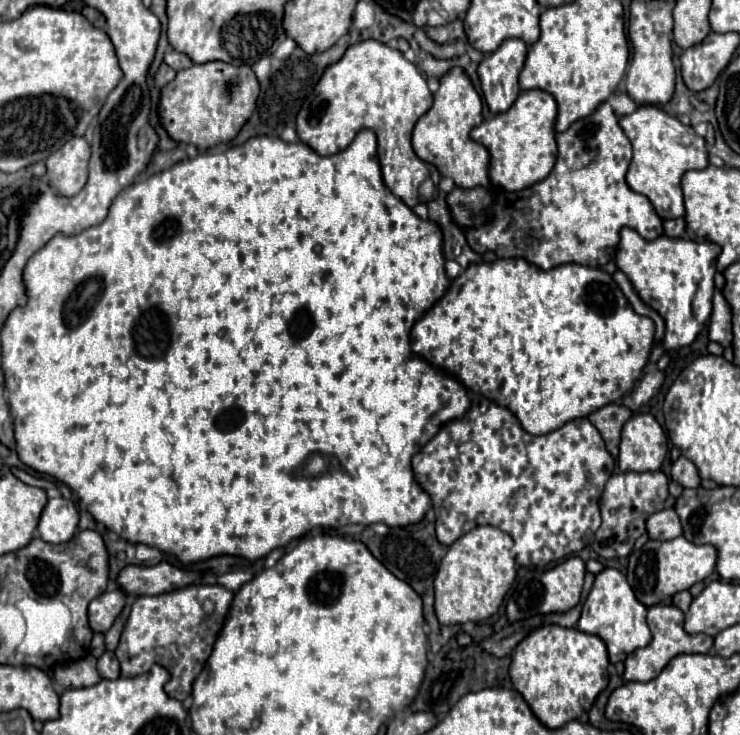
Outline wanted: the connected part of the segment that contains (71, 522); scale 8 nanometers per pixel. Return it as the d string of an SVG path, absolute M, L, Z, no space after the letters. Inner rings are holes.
M49 498L47 506L41 512L39 518L39 536L49 544L61 544L69 542L77 530L79 514L71 500L67 498Z

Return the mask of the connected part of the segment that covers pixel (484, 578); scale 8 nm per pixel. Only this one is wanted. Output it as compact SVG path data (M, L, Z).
M477 526L455 540L435 576L435 614L445 626L479 622L493 616L517 576L513 540L495 526Z

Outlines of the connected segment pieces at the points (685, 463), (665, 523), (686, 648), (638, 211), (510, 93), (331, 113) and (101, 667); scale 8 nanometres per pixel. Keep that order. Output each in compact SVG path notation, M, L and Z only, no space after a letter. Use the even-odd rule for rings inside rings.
M681 456L679 460L673 462L671 466L671 478L681 484L683 488L697 488L699 486L699 474L697 468L691 460L687 460L685 456Z
M673 508L651 514L645 526L647 526L647 534L651 540L671 540L681 534L681 524Z
M657 604L651 606L647 612L647 624L653 632L653 640L645 646L639 648L635 652L631 652L625 660L625 680L637 680L637 682L649 682L653 678L657 678L657 674L669 664L671 658L675 658L677 654L703 654L709 652L709 648L713 646L713 638L705 636L705 634L687 634L683 630L683 612L677 606L669 606L669 604Z
M607 102L593 114L573 122L569 130L559 132L555 140L557 160L545 180L517 194L505 190L493 192L489 222L481 230L465 234L471 250L479 254L491 250L499 258L525 258L533 266L541 266L541 270L567 262L601 268L615 260L619 230L623 226L637 230L645 240L663 234L663 220L651 202L643 194L633 192L625 182L631 142ZM513 226L517 234L513 234Z
M509 38L501 42L501 46L487 54L479 68L479 82L483 98L493 114L507 112L515 98L519 96L521 88L517 84L517 76L523 68L527 54L527 46L523 40Z
M377 40L357 42L347 48L347 52L343 54L341 60L337 60L335 64L325 68L325 72L321 74L313 92L315 92L317 106L301 108L301 112L297 114L297 136L303 144L313 148L319 156L331 156L331 154L345 150L361 128L369 128L377 136L377 150L379 150L379 160L381 160L383 182L409 208L419 204L419 186L423 180L431 178L435 184L439 182L437 168L419 160L417 154L413 158L413 148L411 148L411 132L413 132L417 120L431 108L433 96L427 88L425 76L417 70L417 66L413 62L405 60L399 50L389 48L387 44L381 44Z
M103 652L103 656L97 660L97 670L99 670L101 678L109 678L109 680L119 678L119 662L117 662L115 654Z

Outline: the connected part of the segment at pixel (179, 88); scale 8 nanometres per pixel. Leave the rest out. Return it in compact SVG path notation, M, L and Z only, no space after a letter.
M207 62L207 64L193 64L191 68L179 70L175 80L169 82L167 86L161 88L161 98L159 98L159 122L175 142L183 144L193 144L197 150L207 150L217 144L225 144L233 140L241 126L249 120L249 116L255 110L259 96L259 82L251 70L251 66L231 66L225 62Z

